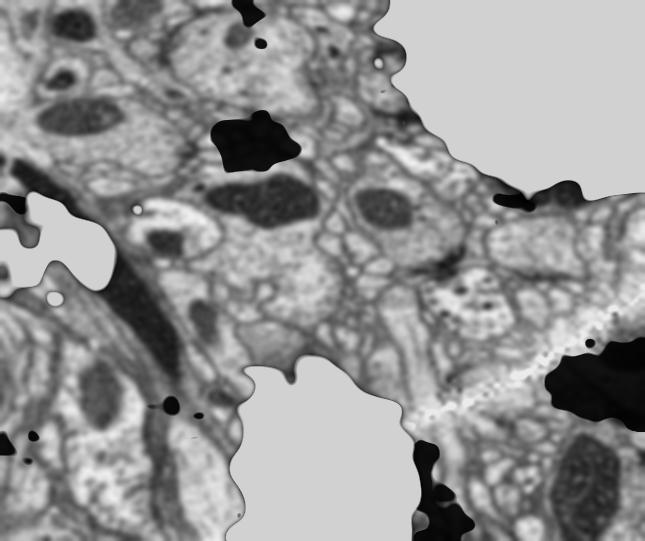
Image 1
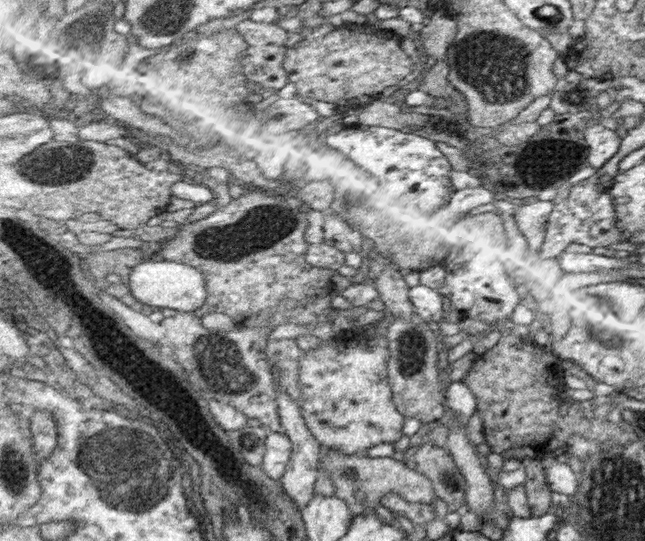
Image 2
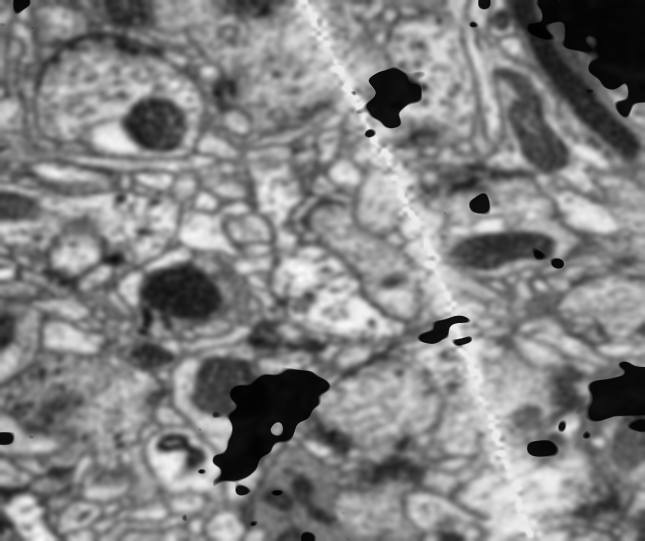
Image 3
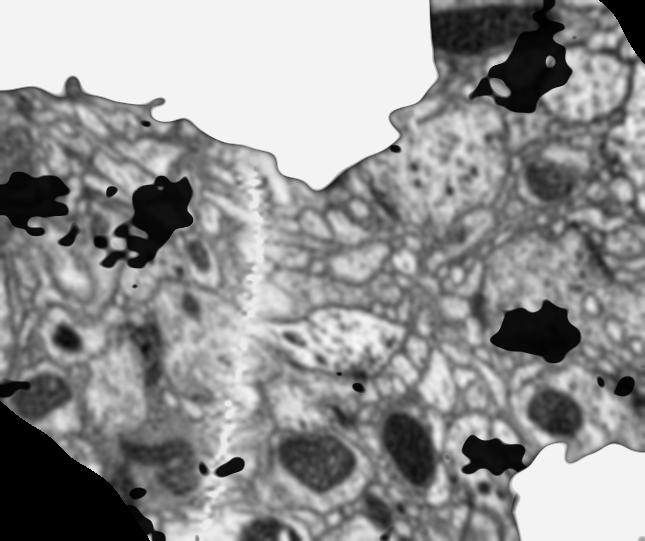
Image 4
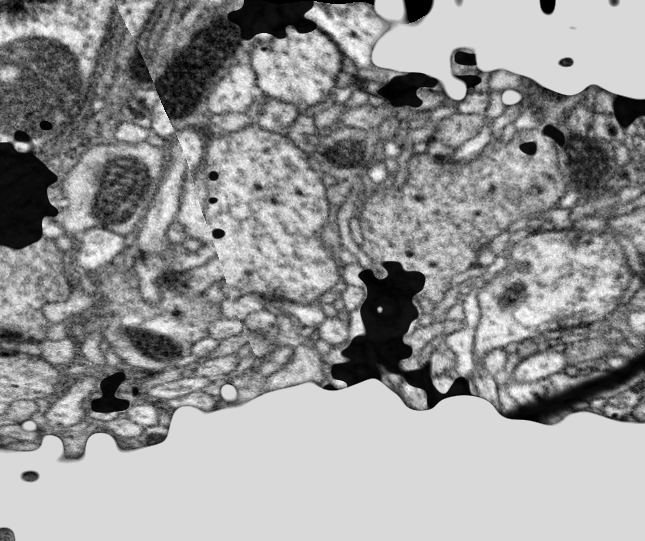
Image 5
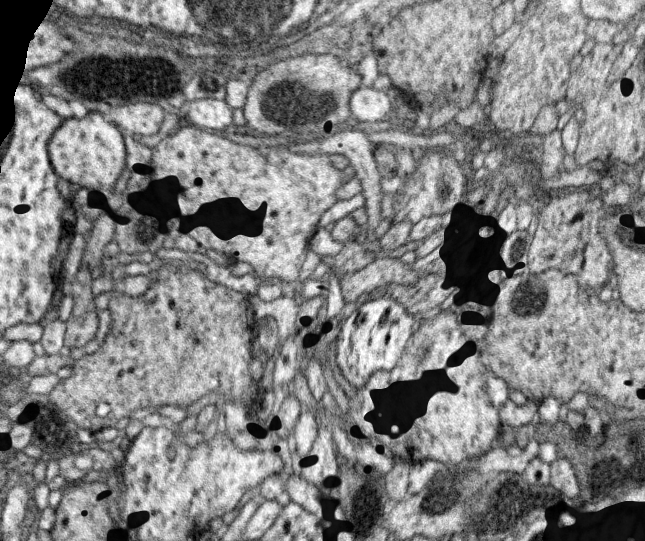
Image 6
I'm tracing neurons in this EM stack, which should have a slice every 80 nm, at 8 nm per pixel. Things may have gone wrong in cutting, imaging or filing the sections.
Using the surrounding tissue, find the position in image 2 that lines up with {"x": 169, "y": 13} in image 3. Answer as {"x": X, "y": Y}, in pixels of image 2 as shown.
{"x": 622, "y": 434}

